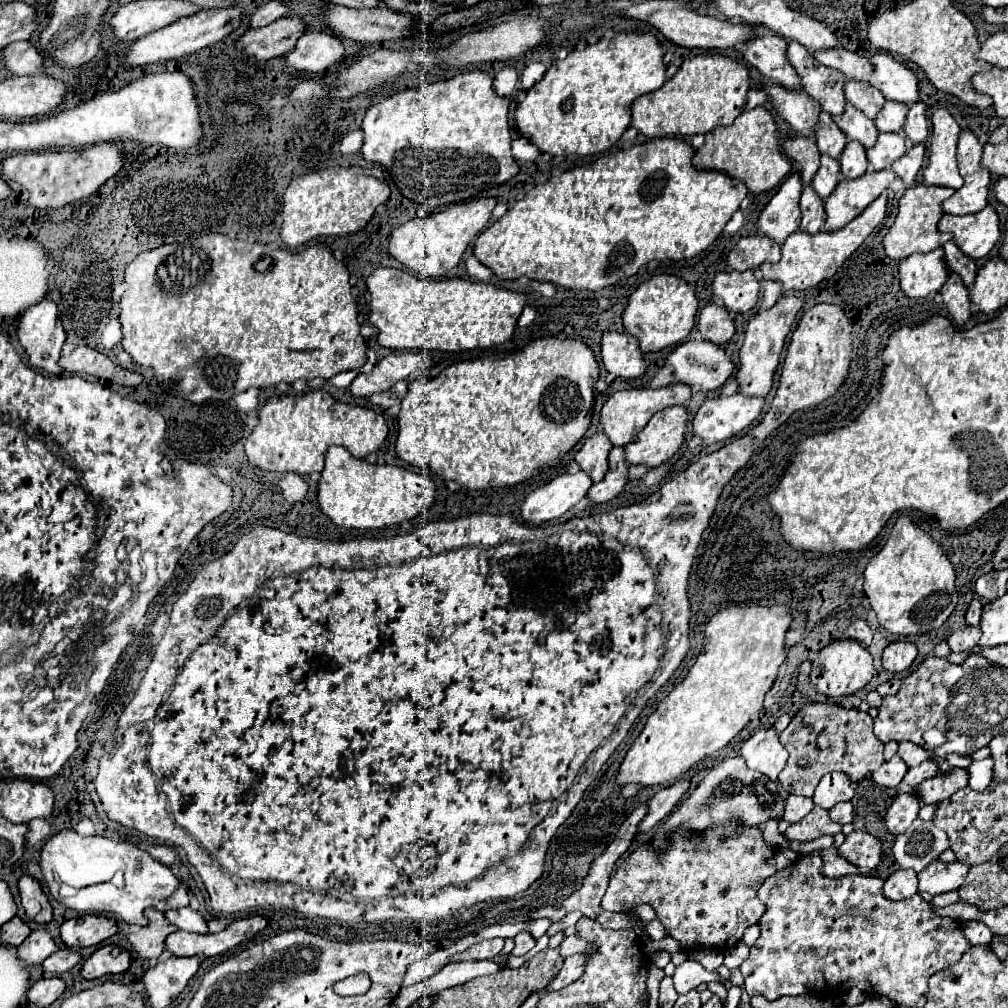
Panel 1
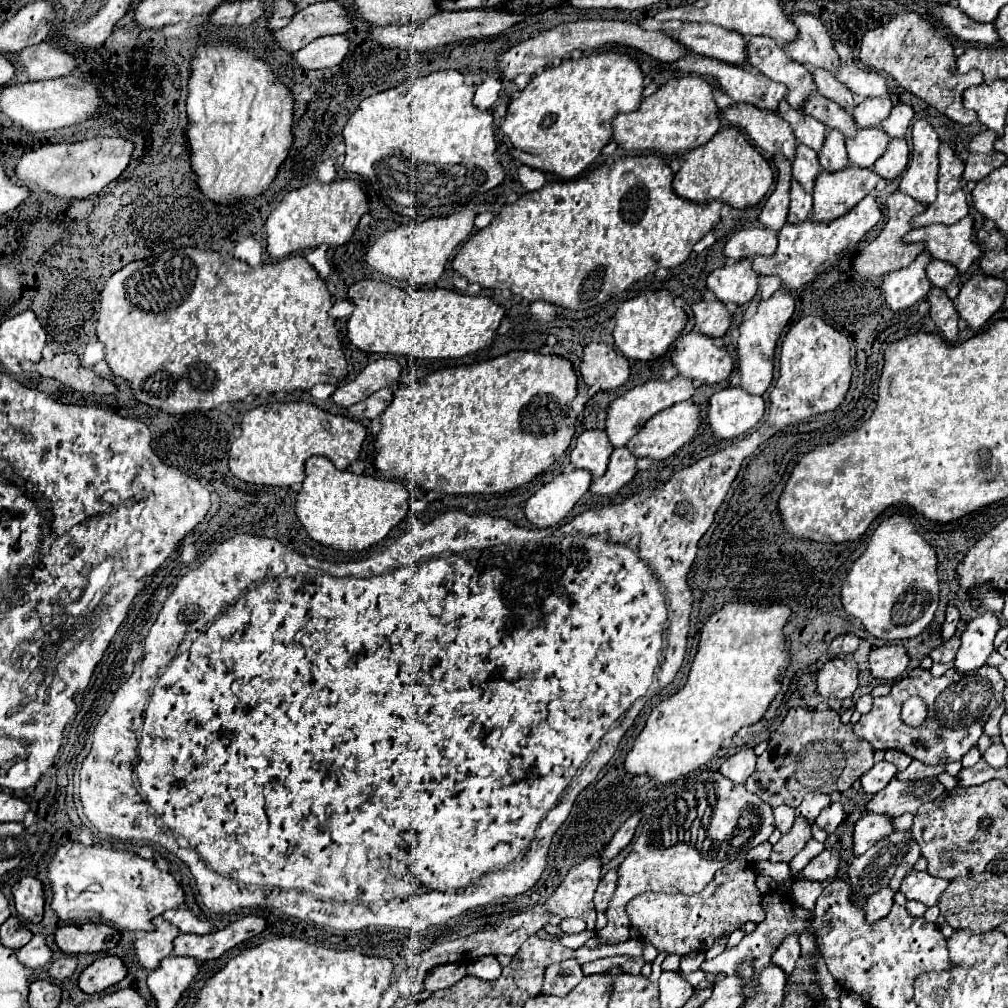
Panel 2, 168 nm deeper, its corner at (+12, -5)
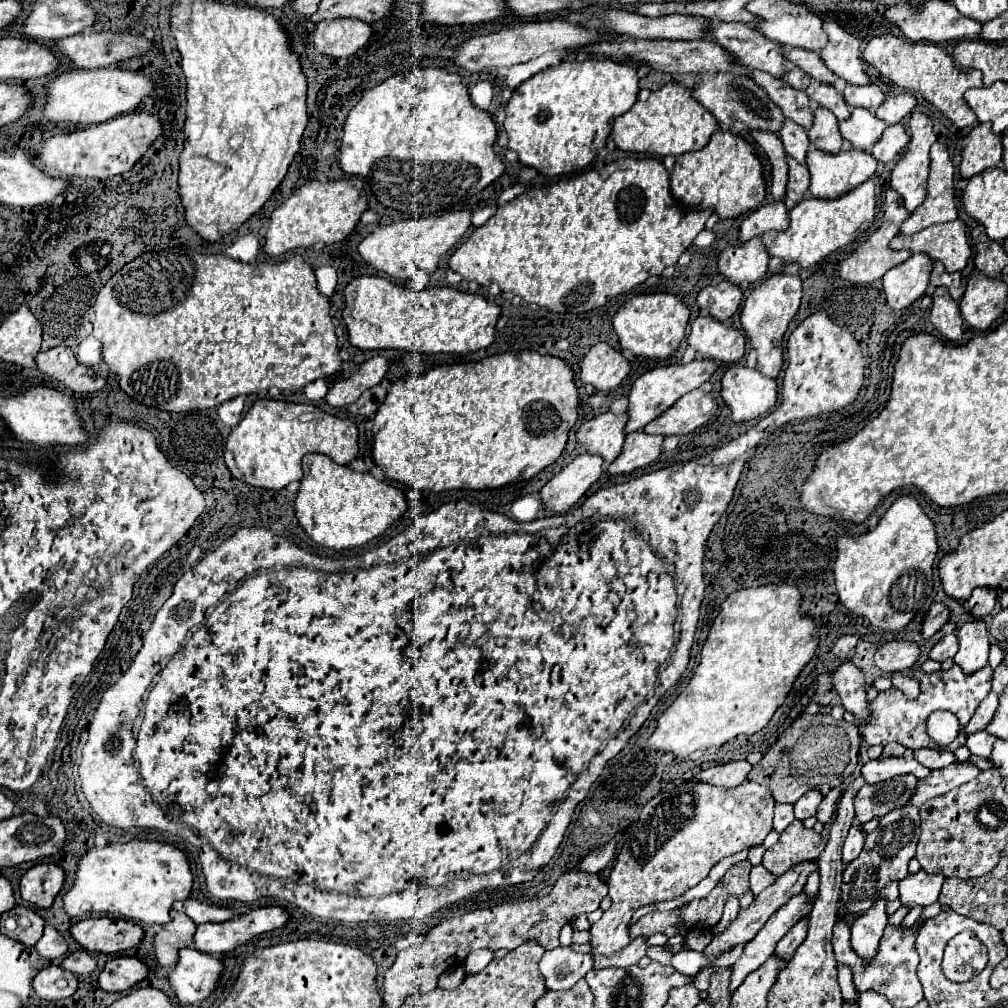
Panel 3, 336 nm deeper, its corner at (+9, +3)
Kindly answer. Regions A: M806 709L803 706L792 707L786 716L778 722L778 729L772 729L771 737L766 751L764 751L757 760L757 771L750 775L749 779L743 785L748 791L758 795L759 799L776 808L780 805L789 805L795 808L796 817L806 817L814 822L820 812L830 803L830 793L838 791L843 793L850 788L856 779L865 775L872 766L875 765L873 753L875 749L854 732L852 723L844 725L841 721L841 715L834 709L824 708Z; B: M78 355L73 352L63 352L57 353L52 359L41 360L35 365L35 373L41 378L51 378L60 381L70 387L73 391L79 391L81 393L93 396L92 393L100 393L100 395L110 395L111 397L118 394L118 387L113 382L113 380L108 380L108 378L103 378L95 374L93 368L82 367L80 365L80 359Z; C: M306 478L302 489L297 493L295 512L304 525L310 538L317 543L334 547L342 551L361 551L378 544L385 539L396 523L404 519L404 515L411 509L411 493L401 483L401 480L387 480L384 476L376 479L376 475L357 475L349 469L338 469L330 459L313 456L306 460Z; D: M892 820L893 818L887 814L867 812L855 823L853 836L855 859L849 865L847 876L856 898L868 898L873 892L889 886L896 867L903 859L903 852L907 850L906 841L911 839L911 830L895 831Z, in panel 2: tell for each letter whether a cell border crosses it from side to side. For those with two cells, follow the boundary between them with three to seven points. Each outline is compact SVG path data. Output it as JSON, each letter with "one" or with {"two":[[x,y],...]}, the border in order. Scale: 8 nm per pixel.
{"A":{"two":[[828,794],[817,791],[808,792],[794,807]]},"B":"one","C":"one","D":{"two":[[894,830],[884,839],[878,840],[864,852],[855,856]]}}

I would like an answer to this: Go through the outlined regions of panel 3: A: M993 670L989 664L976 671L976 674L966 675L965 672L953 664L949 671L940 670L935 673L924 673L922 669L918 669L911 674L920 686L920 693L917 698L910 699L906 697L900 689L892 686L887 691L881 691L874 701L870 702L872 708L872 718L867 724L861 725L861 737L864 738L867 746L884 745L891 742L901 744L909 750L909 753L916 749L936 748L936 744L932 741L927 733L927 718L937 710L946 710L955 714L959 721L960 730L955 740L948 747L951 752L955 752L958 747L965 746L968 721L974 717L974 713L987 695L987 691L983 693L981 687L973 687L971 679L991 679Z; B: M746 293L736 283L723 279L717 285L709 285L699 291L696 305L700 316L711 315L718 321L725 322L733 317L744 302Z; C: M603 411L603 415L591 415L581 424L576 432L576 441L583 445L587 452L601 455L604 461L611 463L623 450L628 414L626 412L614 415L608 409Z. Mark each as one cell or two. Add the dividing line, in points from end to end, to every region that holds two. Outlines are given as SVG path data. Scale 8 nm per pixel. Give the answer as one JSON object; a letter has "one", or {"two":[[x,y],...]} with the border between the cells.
{"A":"one","B":"one","C":"one"}

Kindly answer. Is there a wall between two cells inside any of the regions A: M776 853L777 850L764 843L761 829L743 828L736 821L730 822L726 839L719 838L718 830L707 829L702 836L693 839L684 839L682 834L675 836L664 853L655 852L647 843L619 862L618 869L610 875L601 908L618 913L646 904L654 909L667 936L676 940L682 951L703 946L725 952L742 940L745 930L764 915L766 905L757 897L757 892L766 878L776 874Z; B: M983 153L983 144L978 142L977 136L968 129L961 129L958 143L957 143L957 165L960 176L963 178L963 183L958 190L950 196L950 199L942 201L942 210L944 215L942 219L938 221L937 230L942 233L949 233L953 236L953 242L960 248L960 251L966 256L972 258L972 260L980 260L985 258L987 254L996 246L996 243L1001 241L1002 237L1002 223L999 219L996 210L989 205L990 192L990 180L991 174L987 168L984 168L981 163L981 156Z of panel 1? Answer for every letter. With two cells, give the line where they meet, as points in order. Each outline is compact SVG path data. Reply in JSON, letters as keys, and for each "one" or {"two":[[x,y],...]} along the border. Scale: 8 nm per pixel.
{"A":"one","B":{"two":[[988,205],[986,204],[974,213],[963,215],[946,213],[944,215]]}}

